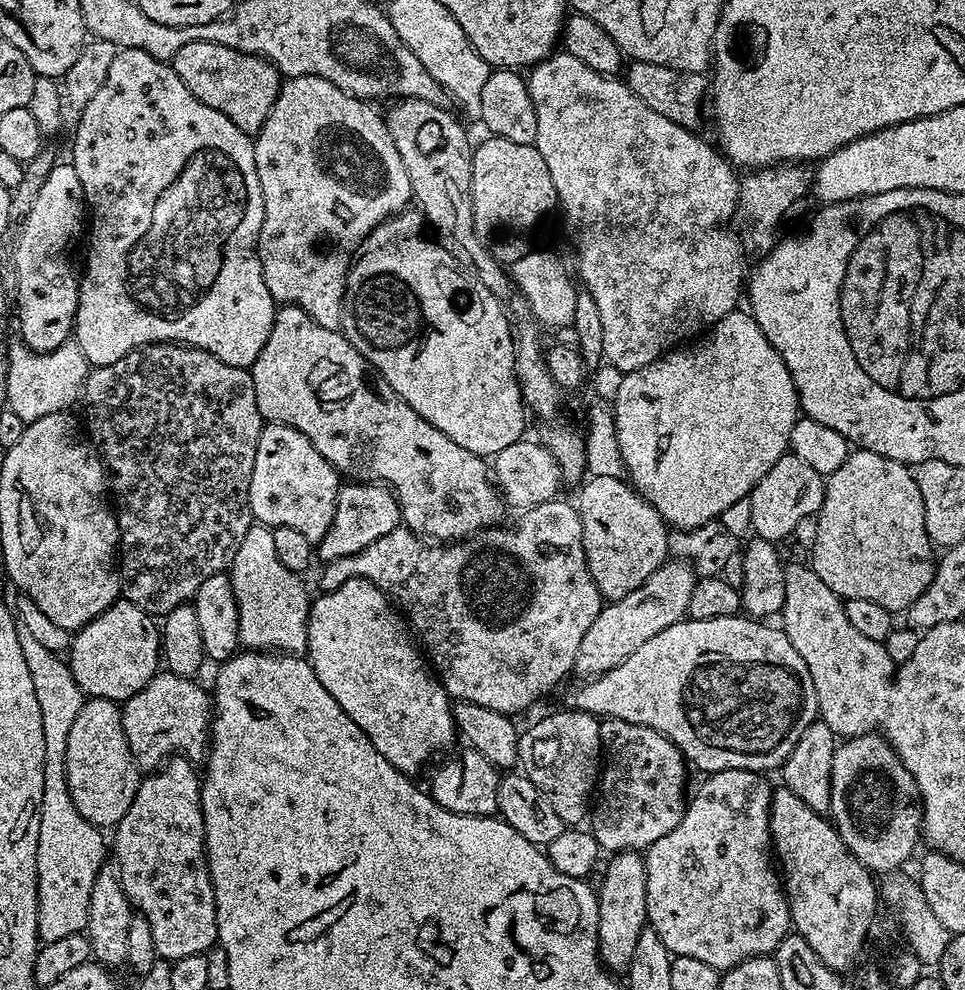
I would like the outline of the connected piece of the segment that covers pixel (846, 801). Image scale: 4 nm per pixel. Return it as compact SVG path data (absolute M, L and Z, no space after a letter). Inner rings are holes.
M879 734L854 736L837 743L830 786L830 819L848 852L873 874L903 869L916 843L921 843L924 810L918 786L891 744Z

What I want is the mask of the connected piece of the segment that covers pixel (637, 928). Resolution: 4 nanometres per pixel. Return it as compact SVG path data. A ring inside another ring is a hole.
M639 851L618 852L604 868L604 877L598 884L598 950L604 967L613 974L627 973L630 958L634 958L634 946L638 934L648 924L646 910L646 866Z

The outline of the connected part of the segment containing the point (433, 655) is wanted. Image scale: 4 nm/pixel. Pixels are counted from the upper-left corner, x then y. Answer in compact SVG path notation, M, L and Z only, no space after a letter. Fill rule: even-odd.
M563 498L547 500L541 504L535 504L533 508L523 509L517 516L520 517L517 518L513 528L489 526L455 542L429 542L403 526L395 528L390 534L382 534L382 538L378 538L378 542L370 542L370 546L366 546L366 550L358 550L356 554L327 561L320 572L319 591L338 590L338 586L342 586L342 582L350 582L350 578L370 581L374 586L381 588L402 609L407 623L414 629L431 667L453 701L465 700L471 704L486 706L486 710L498 710L509 714L524 712L535 700L542 699L567 672L571 673L575 669L578 646L581 644L586 630L590 630L590 622L594 622L594 618L598 618L602 607L602 597L586 566L586 554L582 546L582 522L575 503L567 504Z

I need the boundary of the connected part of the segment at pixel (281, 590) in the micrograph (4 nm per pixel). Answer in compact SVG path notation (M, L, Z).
M253 523L246 538L242 538L242 546L238 546L238 554L234 554L230 579L240 614L240 643L245 649L289 654L300 654L307 649L310 595L300 581L303 579L278 562L271 528Z

